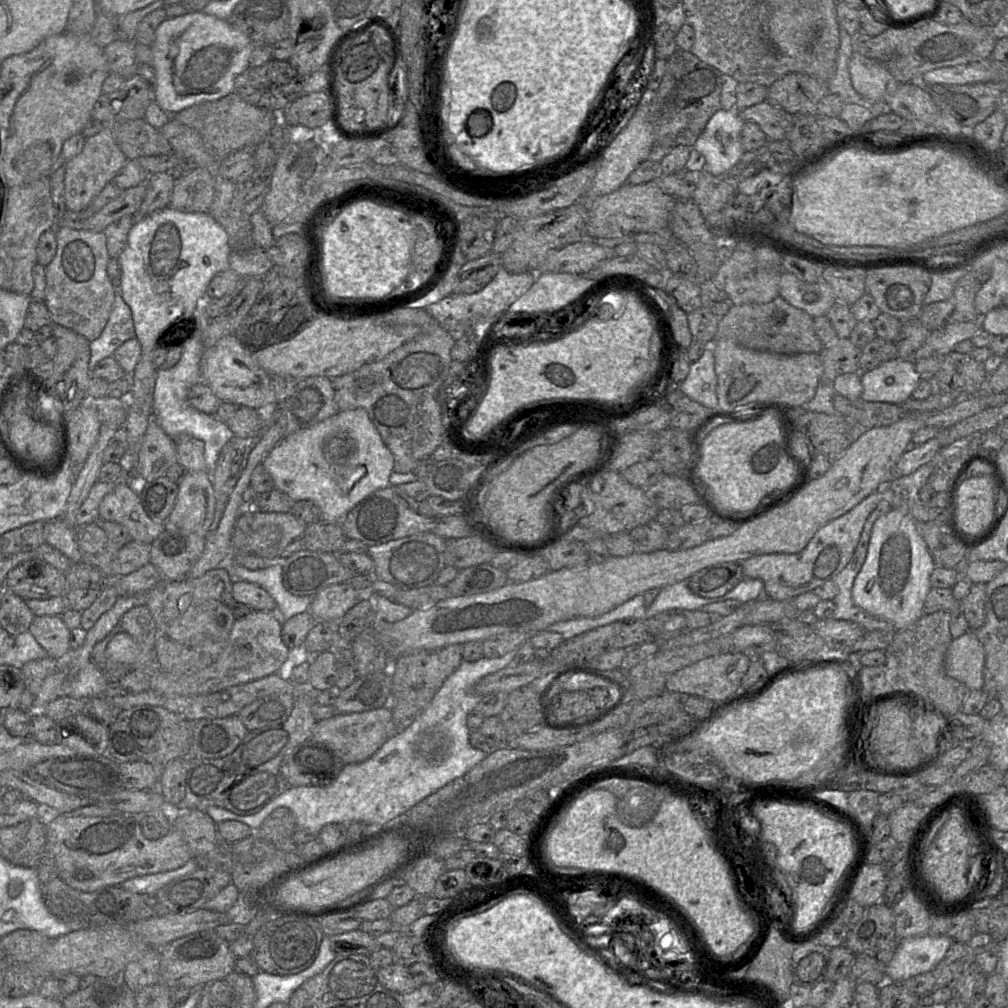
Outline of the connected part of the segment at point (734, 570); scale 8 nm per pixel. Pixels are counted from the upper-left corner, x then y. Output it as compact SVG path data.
M721 562L706 567L687 579L690 591L701 598L718 598L744 580L743 562Z

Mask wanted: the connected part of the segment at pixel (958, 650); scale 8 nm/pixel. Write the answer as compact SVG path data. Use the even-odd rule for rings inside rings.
M974 631L952 639L945 654L945 672L969 690L983 689L985 651Z

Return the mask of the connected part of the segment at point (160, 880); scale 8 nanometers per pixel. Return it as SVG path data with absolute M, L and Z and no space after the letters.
M192 858L175 870L134 877L118 886L133 893L155 895L162 887L174 879L193 873L197 869L199 869L199 864L195 858Z

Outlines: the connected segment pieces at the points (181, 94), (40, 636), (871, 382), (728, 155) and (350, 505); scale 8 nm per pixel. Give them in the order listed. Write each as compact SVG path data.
M188 12L163 21L150 48L155 72L154 102L167 114L175 115L193 105L235 93L235 79L248 68L254 44L226 20Z
M61 616L35 617L28 631L49 658L62 660L70 652L70 630Z
M894 358L860 374L863 391L860 399L901 405L912 397L921 381L912 359Z
M720 109L710 118L692 147L704 156L704 171L721 176L740 162L744 152L740 140L744 122L735 109Z
M361 408L339 410L335 415L324 421L285 436L267 455L262 464L271 477L276 489L286 493L294 502L302 500L312 501L320 510L321 520L331 524L341 524L346 515L362 500L378 490L389 487L391 485L390 476L394 471L394 457L391 451L383 442L381 435L370 419L368 413Z

